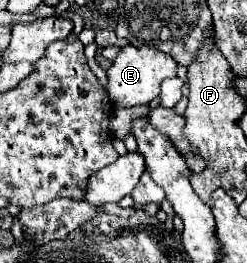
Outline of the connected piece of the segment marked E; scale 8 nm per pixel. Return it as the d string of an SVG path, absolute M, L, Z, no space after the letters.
M133 47L121 49L119 57L107 67L107 93L115 107L135 107L149 105L161 91L161 81L177 75L177 63L171 55L157 51L155 47Z

